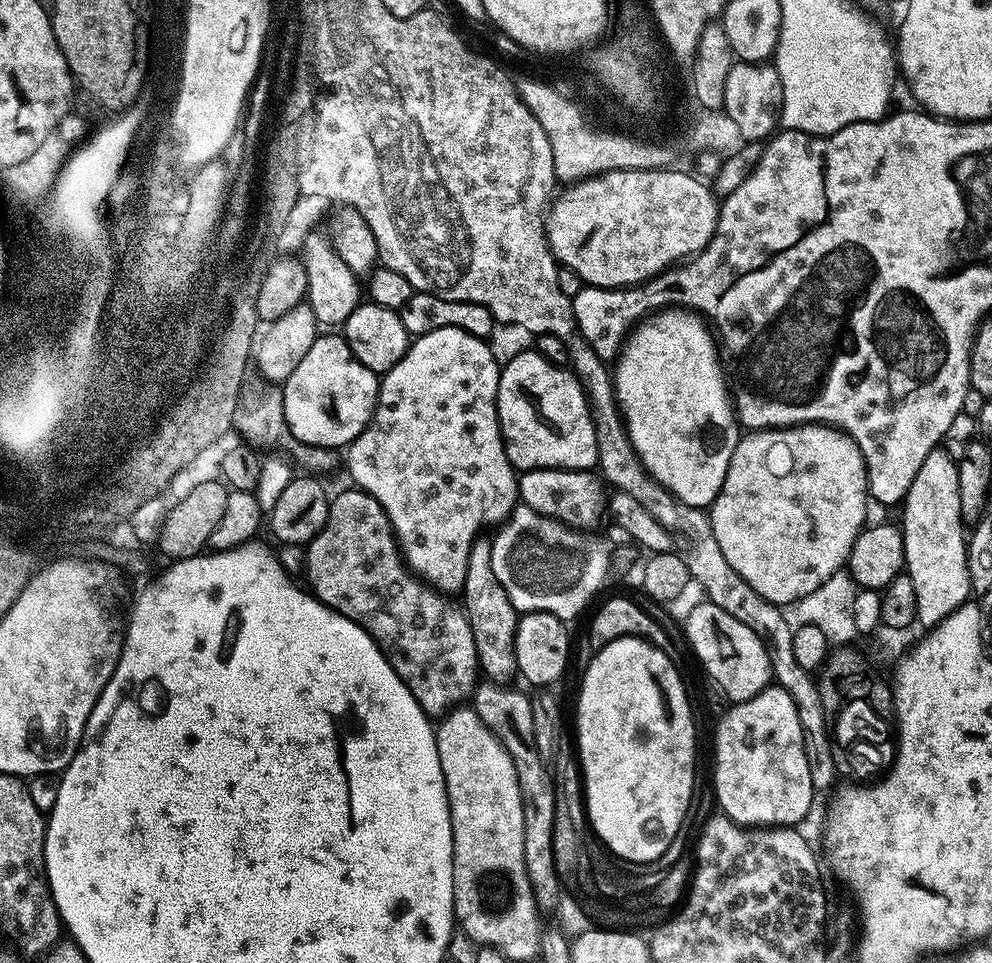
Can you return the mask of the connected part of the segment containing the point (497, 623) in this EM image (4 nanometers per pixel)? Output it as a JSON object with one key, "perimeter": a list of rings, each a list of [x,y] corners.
{"perimeter":[[[478,538],[472,543],[462,589],[463,596],[462,611],[468,617],[468,625],[474,634],[474,646],[483,679],[493,684],[511,685],[512,679],[517,679],[518,676],[514,654],[518,613],[516,607],[510,602],[506,590],[502,590],[502,582],[498,582],[498,574],[494,574],[491,539]]]}

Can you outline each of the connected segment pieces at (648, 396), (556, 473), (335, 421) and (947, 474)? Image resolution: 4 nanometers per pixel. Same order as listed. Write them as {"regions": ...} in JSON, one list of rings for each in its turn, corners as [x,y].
{"regions":[[[[668,306],[633,327],[614,361],[616,402],[624,418],[624,428],[642,466],[653,480],[677,500],[695,508],[707,509],[716,501],[730,466],[730,458],[742,435],[730,399],[726,368],[720,365],[720,356],[722,360],[717,337],[705,317],[679,306]]],[[[535,468],[533,472],[519,477],[518,496],[523,504],[560,524],[577,530],[596,530],[592,528],[598,527],[600,519],[606,516],[606,492],[604,496],[603,487],[601,477],[588,470]]],[[[317,335],[314,346],[302,354],[302,362],[294,366],[294,374],[282,382],[282,407],[293,441],[313,444],[322,450],[340,448],[352,443],[369,424],[380,394],[380,380],[350,350],[343,335]]],[[[937,446],[930,454],[926,454],[926,462],[922,462],[918,474],[914,474],[914,482],[910,482],[910,490],[904,496],[903,508],[904,566],[910,582],[914,582],[916,619],[921,625],[924,623],[924,626],[935,626],[958,606],[969,603],[973,595],[968,572],[966,525],[962,518],[962,506],[958,503],[958,461],[950,458],[950,454],[942,446]]]]}

